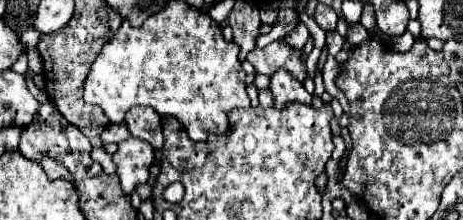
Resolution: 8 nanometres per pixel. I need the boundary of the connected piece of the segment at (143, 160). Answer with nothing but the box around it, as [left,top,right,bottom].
[113,136,155,196]

